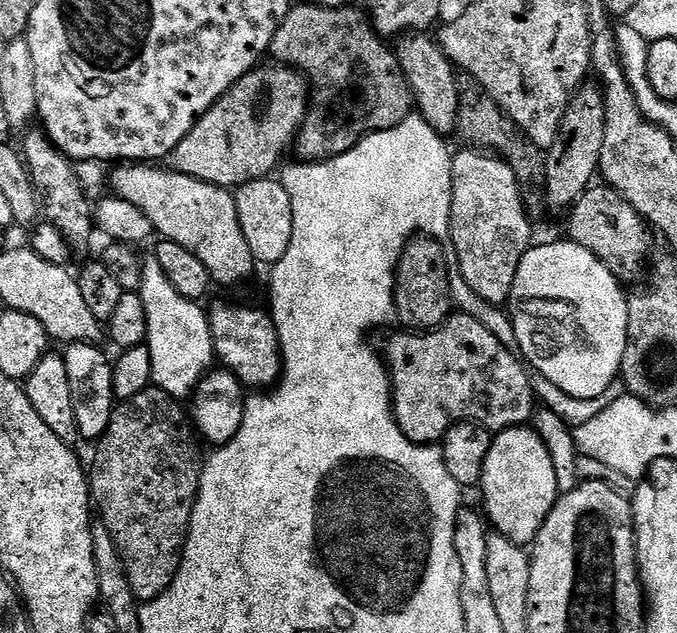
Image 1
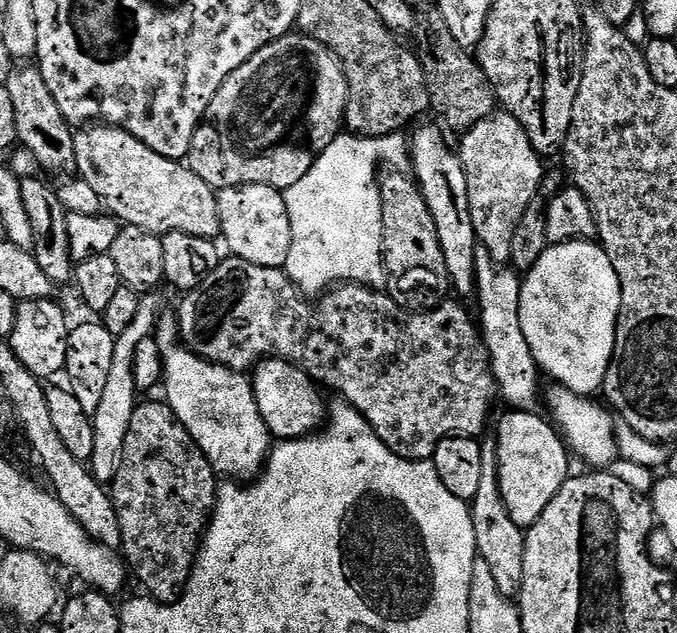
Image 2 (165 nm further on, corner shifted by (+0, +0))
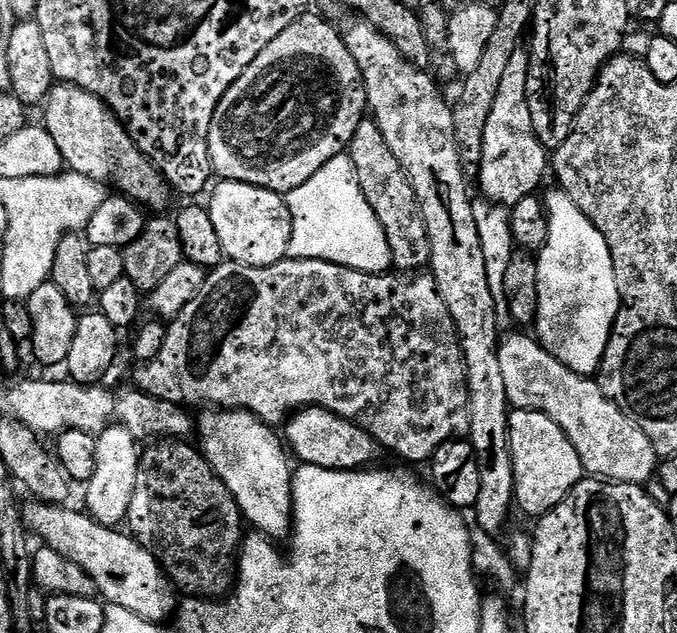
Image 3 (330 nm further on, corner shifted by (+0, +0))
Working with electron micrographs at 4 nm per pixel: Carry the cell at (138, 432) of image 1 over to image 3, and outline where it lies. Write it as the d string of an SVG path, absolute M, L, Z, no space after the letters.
M160 438L141 451L126 528L154 554L185 597L224 598L231 593L242 543L240 524L240 507L199 447L191 448L180 438Z

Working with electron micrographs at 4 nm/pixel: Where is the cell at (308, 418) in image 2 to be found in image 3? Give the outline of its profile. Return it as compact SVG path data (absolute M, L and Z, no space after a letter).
M318 407L295 409L282 425L282 440L287 451L295 459L297 456L300 464L322 466L326 470L339 472L367 469L378 453L378 445L369 432L330 410Z

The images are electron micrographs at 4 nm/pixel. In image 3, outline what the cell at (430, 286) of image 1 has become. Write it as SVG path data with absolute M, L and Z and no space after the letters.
M365 118L358 130L354 130L346 154L352 159L352 169L366 202L370 202L370 210L374 210L374 218L378 218L386 234L392 268L400 274L416 274L427 269L430 264L430 240L420 203L414 194L414 186L410 186L410 178L402 170L398 158L394 158L390 146L386 146L386 138L382 138L382 130L378 130L375 120Z

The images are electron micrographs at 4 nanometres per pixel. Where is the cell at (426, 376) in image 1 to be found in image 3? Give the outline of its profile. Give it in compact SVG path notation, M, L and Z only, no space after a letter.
M291 258L279 260L274 266L262 266L261 268L225 262L220 264L217 268L211 269L211 271L205 275L202 290L198 290L198 294L194 294L193 300L191 302L186 302L186 306L182 306L182 310L179 314L171 317L170 323L167 325L164 333L162 350L158 350L158 354L155 358L141 363L139 367L140 369L136 372L135 387L139 389L139 391L145 392L147 396L153 396L154 398L165 400L166 402L174 402L181 406L189 406L188 404L204 404L200 406L215 406L220 410L249 412L269 426L283 425L290 413L298 408L325 408L334 414L338 414L342 418L346 418L350 422L354 422L362 430L369 432L373 440L376 441L381 449L389 448L394 455L401 456L404 460L431 461L432 456L438 450L438 446L442 446L447 440L463 440L467 437L468 431L470 430L470 414L468 413L468 375L464 369L464 355L462 354L462 346L460 345L460 335L456 332L454 318L450 318L450 314L446 310L446 302L442 302L442 294L438 290L436 279L430 274L373 274L370 272L359 272L353 268L347 268L341 264L326 262L325 260L293 260Z

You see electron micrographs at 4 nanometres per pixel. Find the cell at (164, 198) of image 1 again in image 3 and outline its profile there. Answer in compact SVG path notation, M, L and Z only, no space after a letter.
M56 82L48 91L42 111L42 125L54 138L65 165L71 171L98 180L105 186L113 184L121 197L129 198L141 209L153 208L156 214L165 211L170 197L167 180L155 164L142 155L136 143L129 140L128 131L103 100L73 84Z

